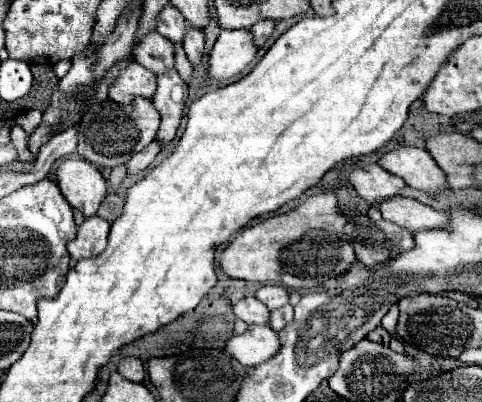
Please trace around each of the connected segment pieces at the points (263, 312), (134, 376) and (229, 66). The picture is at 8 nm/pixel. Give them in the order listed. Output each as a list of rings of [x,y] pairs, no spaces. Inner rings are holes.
[[[246,296],[238,300],[232,310],[236,318],[244,320],[246,324],[268,324],[270,318],[270,310],[264,304],[260,304],[260,300],[256,300],[254,296]]]
[[[126,356],[126,358],[122,358],[120,364],[118,364],[118,372],[120,372],[124,378],[132,380],[132,382],[142,382],[142,380],[144,380],[144,364],[142,364],[142,360],[136,358],[136,356]]]
[[[222,30],[208,56],[208,74],[216,80],[232,78],[254,60],[256,50],[248,30]]]

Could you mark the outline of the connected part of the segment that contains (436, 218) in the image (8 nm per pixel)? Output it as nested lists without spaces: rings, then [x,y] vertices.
[[[394,196],[392,200],[382,200],[380,204],[374,204],[374,206],[380,210],[384,220],[404,226],[410,232],[448,226],[448,216],[444,212],[438,212],[412,198]]]

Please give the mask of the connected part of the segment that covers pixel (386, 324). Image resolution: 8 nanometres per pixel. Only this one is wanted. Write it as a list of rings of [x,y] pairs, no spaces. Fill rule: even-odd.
[[[393,304],[390,307],[390,310],[387,314],[383,317],[381,321],[381,326],[387,330],[390,334],[395,334],[396,332],[396,325],[399,318],[399,309],[398,304]]]

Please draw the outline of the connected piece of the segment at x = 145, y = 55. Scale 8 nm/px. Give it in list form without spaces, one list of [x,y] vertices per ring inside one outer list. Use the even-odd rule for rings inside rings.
[[[156,30],[148,32],[148,36],[144,36],[144,40],[134,46],[132,56],[138,64],[152,70],[154,74],[160,74],[174,66],[172,42],[164,40],[164,36],[160,36]]]

